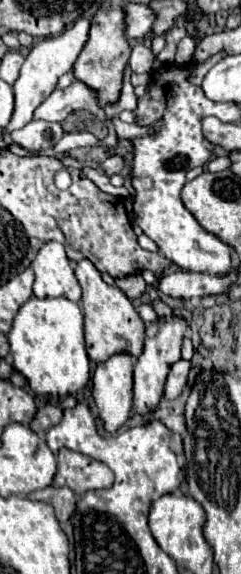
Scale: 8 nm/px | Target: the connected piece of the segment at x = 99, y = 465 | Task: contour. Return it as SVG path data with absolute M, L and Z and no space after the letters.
M61 448L57 452L57 472L53 486L69 486L75 494L85 494L87 490L109 488L111 484L113 472L103 462L67 448Z

